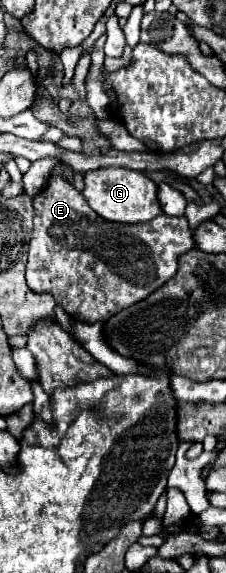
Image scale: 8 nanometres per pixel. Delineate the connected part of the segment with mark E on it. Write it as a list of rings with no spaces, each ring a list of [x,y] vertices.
[[[50,177],[34,201],[26,283],[36,293],[50,293],[76,321],[98,323],[146,299],[176,275],[178,257],[194,247],[186,217],[160,215],[148,223],[120,225],[98,217],[84,195],[66,179]]]

